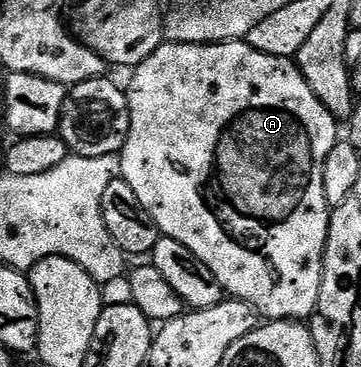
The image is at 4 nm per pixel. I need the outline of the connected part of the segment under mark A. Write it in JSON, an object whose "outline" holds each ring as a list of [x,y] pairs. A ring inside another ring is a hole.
{"outline":[[[245,40],[232,42],[208,42],[206,44],[184,44],[183,42],[163,41],[138,66],[133,67],[130,86],[125,87],[126,99],[130,105],[130,131],[128,140],[121,152],[122,173],[120,177],[136,192],[136,200],[152,216],[158,226],[159,235],[180,240],[196,260],[212,268],[212,276],[220,280],[223,291],[229,297],[247,302],[257,310],[263,319],[276,322],[306,320],[318,307],[320,284],[322,283],[322,257],[326,251],[326,237],[330,227],[332,207],[324,196],[324,160],[328,152],[340,140],[339,123],[320,104],[318,97],[308,88],[304,76],[298,70],[297,61],[280,56],[264,56],[256,52]]]}

